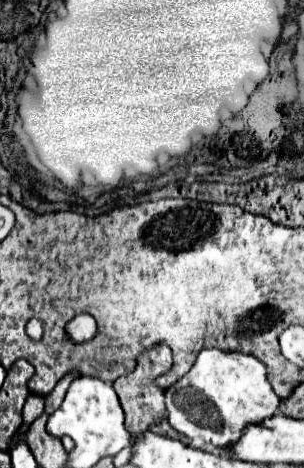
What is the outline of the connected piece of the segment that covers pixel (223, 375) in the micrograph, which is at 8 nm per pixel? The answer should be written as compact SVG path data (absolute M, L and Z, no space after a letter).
M202 349L192 369L166 389L168 423L190 439L204 437L216 449L234 443L244 425L276 415L278 401L280 397L276 397L266 379L264 363L246 353L226 353L220 349Z

